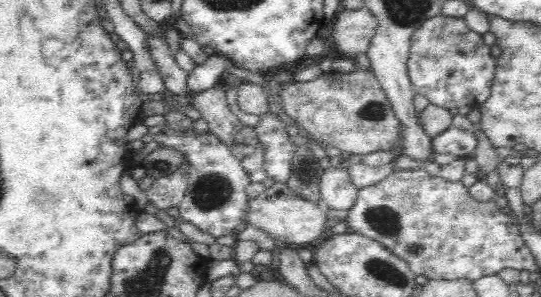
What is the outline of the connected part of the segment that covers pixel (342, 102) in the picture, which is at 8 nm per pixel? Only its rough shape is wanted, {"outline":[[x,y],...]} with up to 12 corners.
{"outline":[[355,66],[278,89],[279,107],[351,155],[400,145],[374,73]]}

